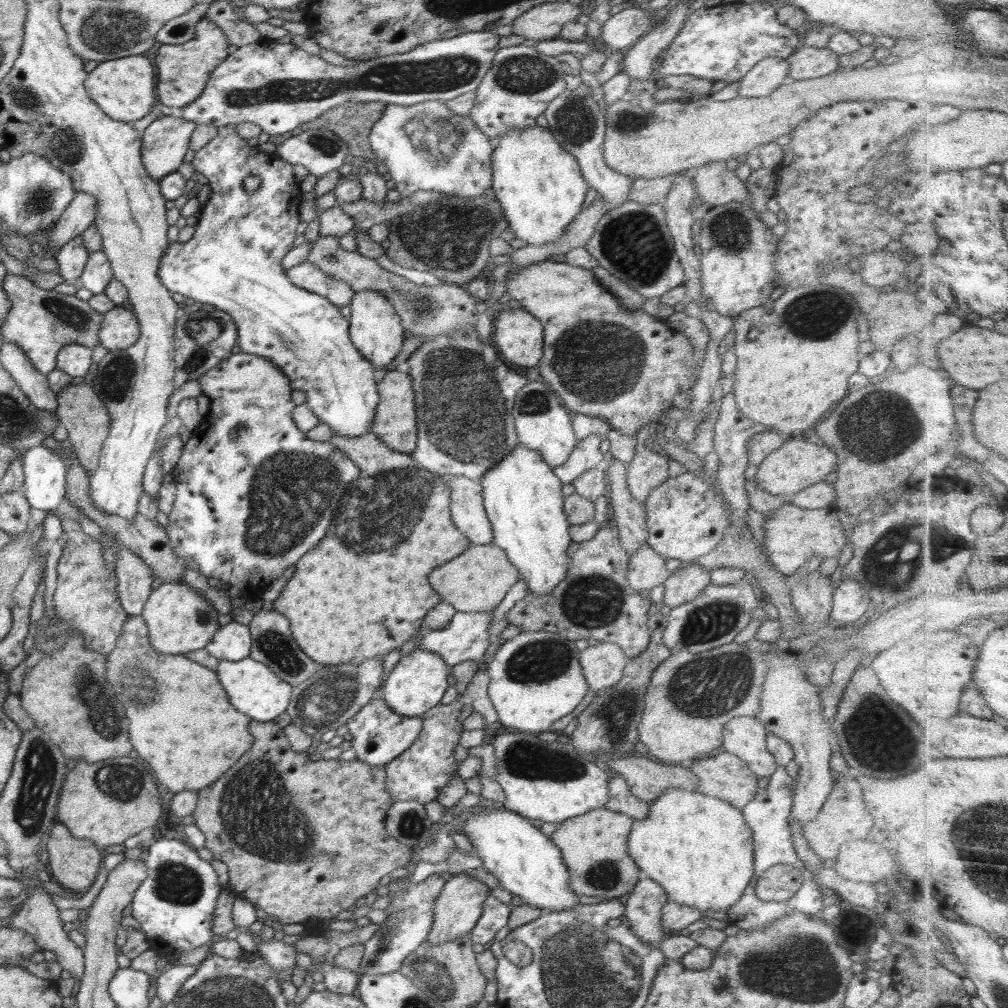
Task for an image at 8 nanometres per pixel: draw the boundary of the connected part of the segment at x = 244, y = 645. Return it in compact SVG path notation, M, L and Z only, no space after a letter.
M236 621L219 627L205 649L220 661L236 662L250 656L252 635L248 626Z

